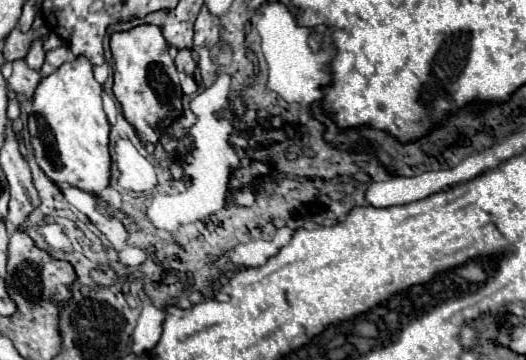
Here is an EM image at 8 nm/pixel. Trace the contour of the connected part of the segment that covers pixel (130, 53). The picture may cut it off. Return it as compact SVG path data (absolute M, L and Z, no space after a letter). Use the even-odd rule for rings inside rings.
M137 26L129 32L113 34L110 49L115 58L113 92L123 108L123 116L137 132L141 144L157 144L163 130L183 116L181 82L169 56L169 46L157 26Z

